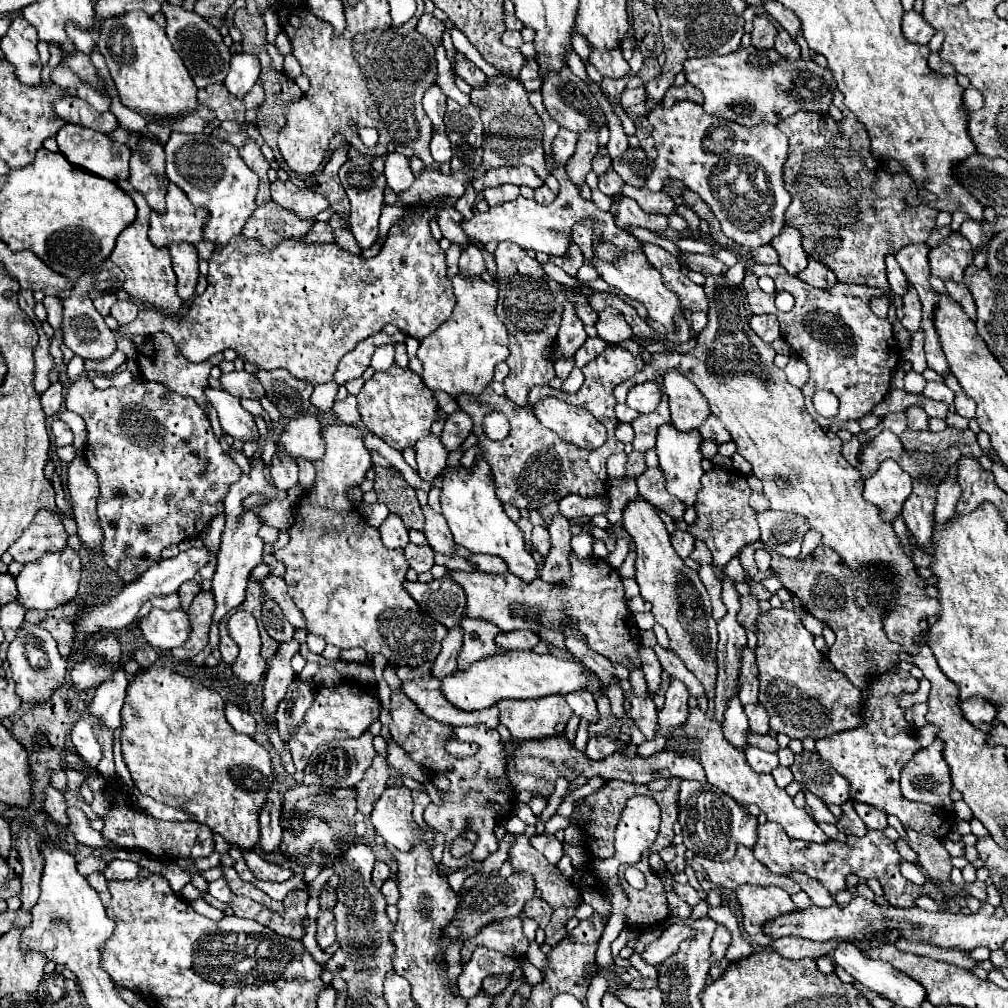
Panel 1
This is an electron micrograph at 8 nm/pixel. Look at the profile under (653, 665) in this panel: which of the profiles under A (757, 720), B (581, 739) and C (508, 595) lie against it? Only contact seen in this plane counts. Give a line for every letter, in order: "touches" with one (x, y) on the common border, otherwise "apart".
A: apart
B: apart
C: touches (639, 657)

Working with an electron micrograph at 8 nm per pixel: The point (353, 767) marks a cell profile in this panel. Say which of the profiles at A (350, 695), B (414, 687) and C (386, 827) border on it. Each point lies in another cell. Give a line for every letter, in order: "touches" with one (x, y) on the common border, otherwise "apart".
A: touches (331, 740)
B: apart
C: apart

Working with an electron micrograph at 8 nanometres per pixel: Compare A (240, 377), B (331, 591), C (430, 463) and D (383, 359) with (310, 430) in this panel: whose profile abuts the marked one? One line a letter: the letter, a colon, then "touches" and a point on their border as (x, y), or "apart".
A: apart
B: touches (325, 445)
C: apart
D: apart

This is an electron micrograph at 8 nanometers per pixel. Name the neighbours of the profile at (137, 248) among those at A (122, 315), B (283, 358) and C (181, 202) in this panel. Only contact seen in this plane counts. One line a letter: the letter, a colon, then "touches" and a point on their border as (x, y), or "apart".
A: touches (135, 301)
B: touches (161, 311)
C: touches (148, 235)

